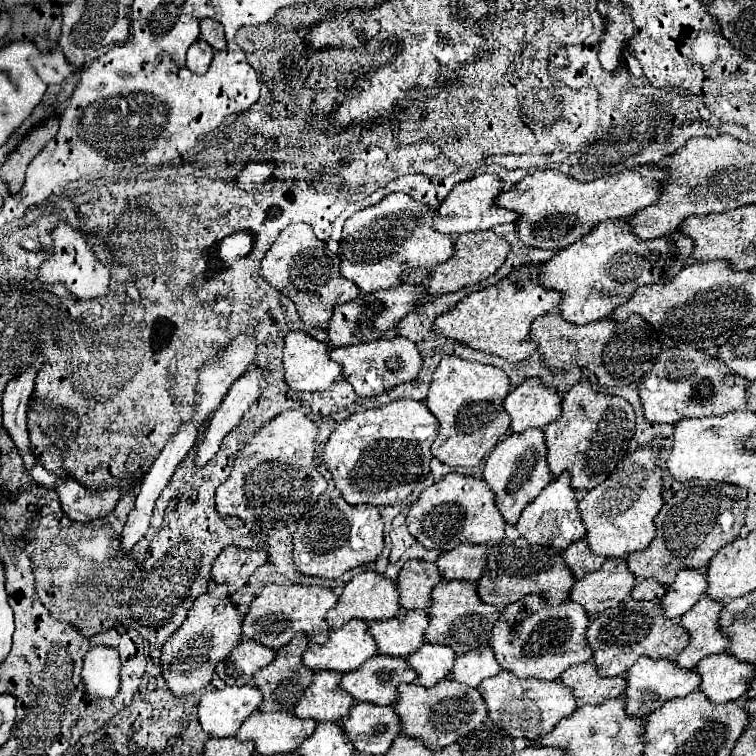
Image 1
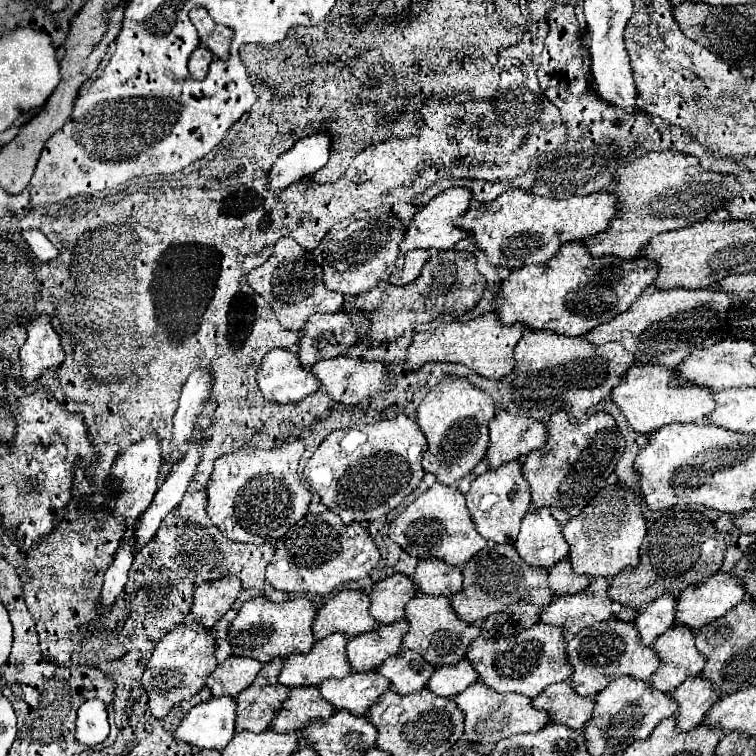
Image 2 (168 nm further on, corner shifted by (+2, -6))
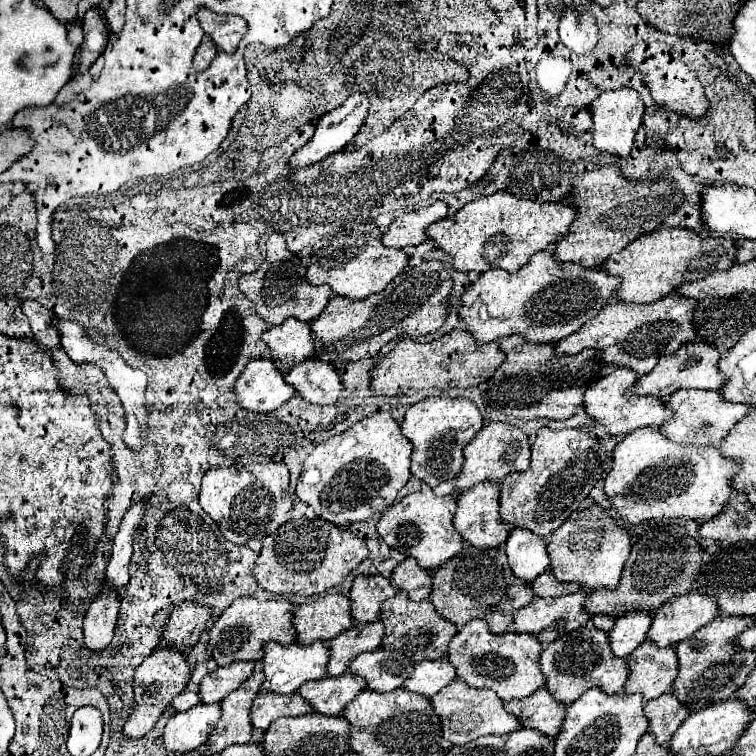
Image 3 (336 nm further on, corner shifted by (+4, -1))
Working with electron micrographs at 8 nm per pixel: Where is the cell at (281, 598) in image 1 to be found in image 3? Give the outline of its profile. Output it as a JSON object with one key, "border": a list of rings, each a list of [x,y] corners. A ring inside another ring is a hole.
{"border":[[[253,596],[237,598],[213,624],[209,632],[209,650],[219,666],[231,664],[233,660],[259,660],[263,658],[265,642],[291,644],[297,642],[297,630],[293,626],[293,604],[287,598],[257,600]]]}

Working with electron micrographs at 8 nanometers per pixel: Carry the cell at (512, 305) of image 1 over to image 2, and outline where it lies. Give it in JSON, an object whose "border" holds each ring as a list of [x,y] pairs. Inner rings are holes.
{"border":[[[493,313],[479,315],[479,317],[467,319],[467,321],[453,319],[451,323],[445,323],[443,327],[437,327],[435,331],[417,333],[413,337],[411,345],[407,347],[407,355],[405,355],[405,371],[419,371],[425,363],[439,361],[439,363],[461,363],[481,377],[501,379],[501,377],[509,375],[515,367],[513,349],[515,349],[517,341],[521,339],[523,331],[525,331],[525,327],[521,327],[521,325],[501,327],[501,323],[497,323],[497,315],[493,315]]]}

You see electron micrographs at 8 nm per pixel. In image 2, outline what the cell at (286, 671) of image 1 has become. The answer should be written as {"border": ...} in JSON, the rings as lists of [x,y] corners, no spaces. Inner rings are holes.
{"border":[[[273,659],[271,663],[263,665],[253,685],[241,691],[237,701],[237,717],[235,717],[235,731],[251,731],[261,733],[267,729],[269,719],[277,713],[277,707],[283,703],[289,687],[281,687],[277,683],[277,671],[281,671],[281,659]]]}

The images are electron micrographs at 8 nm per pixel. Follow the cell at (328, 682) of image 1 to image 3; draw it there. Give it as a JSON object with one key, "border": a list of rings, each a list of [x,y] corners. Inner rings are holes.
{"border":[[[259,694],[251,708],[253,722],[253,740],[263,738],[263,730],[281,716],[305,716],[311,712],[311,706],[299,698],[299,694]]]}

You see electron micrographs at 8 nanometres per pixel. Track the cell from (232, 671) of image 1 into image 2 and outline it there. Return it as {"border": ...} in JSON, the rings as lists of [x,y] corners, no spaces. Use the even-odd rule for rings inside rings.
{"border":[[[229,657],[221,665],[217,665],[205,685],[211,689],[213,697],[237,697],[255,681],[261,667],[261,663],[249,657]]]}

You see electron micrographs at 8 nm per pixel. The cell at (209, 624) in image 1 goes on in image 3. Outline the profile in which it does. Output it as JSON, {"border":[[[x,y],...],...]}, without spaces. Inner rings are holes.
{"border":[[[159,642],[159,646],[149,656],[145,656],[143,662],[135,668],[135,676],[133,676],[135,706],[133,706],[133,714],[123,726],[123,732],[129,738],[145,736],[157,724],[159,716],[167,710],[171,700],[185,690],[185,686],[191,680],[191,674],[193,674],[193,666],[187,662],[187,656],[181,650],[175,650],[173,646],[163,646],[163,642]]]}

